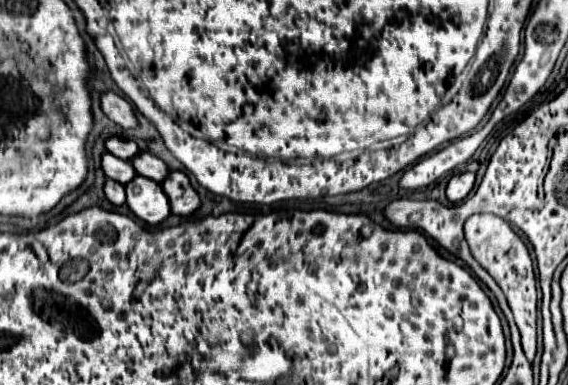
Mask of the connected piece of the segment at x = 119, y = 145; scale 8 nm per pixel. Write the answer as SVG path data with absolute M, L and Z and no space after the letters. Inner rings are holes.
M110 137L106 141L106 149L122 161L130 161L140 153L138 145L132 139L120 139L120 137Z

